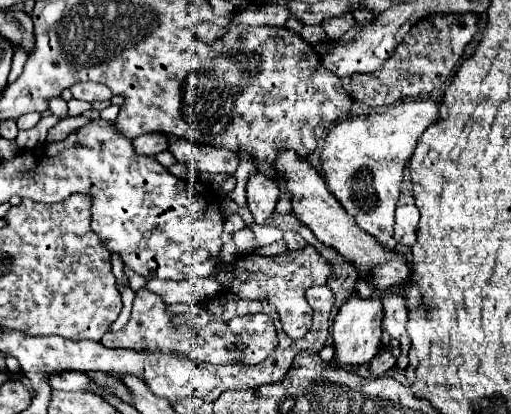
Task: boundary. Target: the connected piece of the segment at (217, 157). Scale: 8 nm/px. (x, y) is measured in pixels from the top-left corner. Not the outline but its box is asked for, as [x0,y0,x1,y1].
[169,137,237,175]

